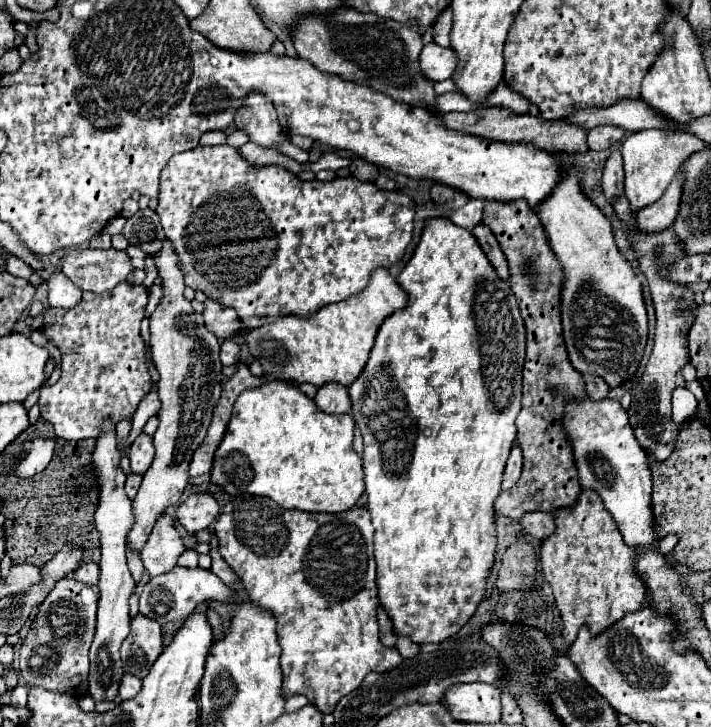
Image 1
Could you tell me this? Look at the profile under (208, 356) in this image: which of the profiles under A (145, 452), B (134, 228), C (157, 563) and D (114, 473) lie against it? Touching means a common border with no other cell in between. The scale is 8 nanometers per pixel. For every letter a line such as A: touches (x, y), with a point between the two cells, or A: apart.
A: touches (153, 456)
B: touches (160, 247)
C: touches (151, 530)
D: touches (133, 524)

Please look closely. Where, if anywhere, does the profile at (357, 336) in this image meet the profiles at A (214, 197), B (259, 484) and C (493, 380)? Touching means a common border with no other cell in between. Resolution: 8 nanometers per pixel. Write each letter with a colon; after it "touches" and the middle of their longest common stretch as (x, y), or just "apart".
A: touches (321, 306)
B: touches (285, 380)
C: touches (380, 325)

